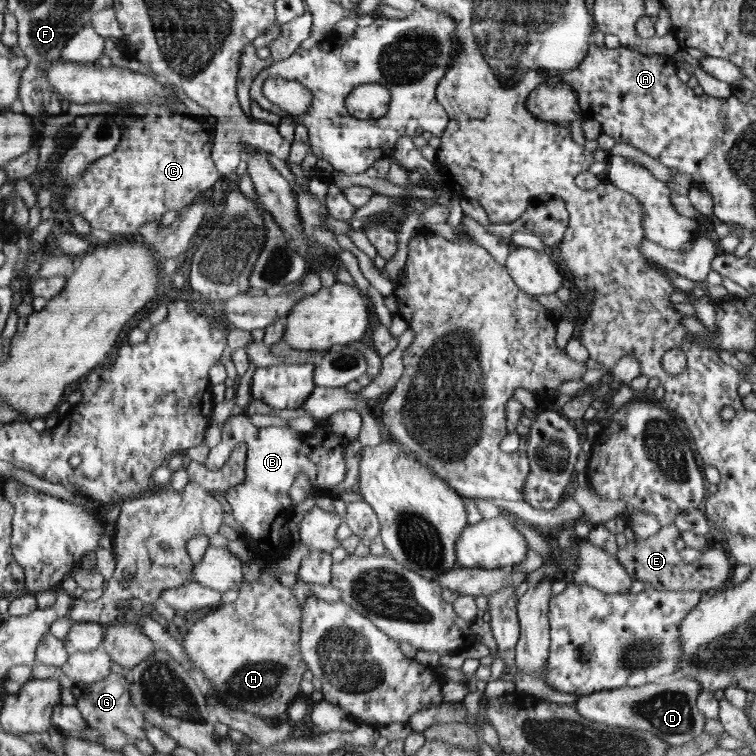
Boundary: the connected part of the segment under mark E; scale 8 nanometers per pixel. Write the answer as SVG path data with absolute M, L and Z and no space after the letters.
M673 524L661 525L656 534L647 539L628 541L624 548L618 549L617 560L626 570L632 580L650 582L652 588L657 591L691 591L696 590L704 594L722 590L726 581L731 578L734 562L728 554L722 550L708 550L701 554L692 564L683 562L679 555L675 540L681 536L681 531Z

